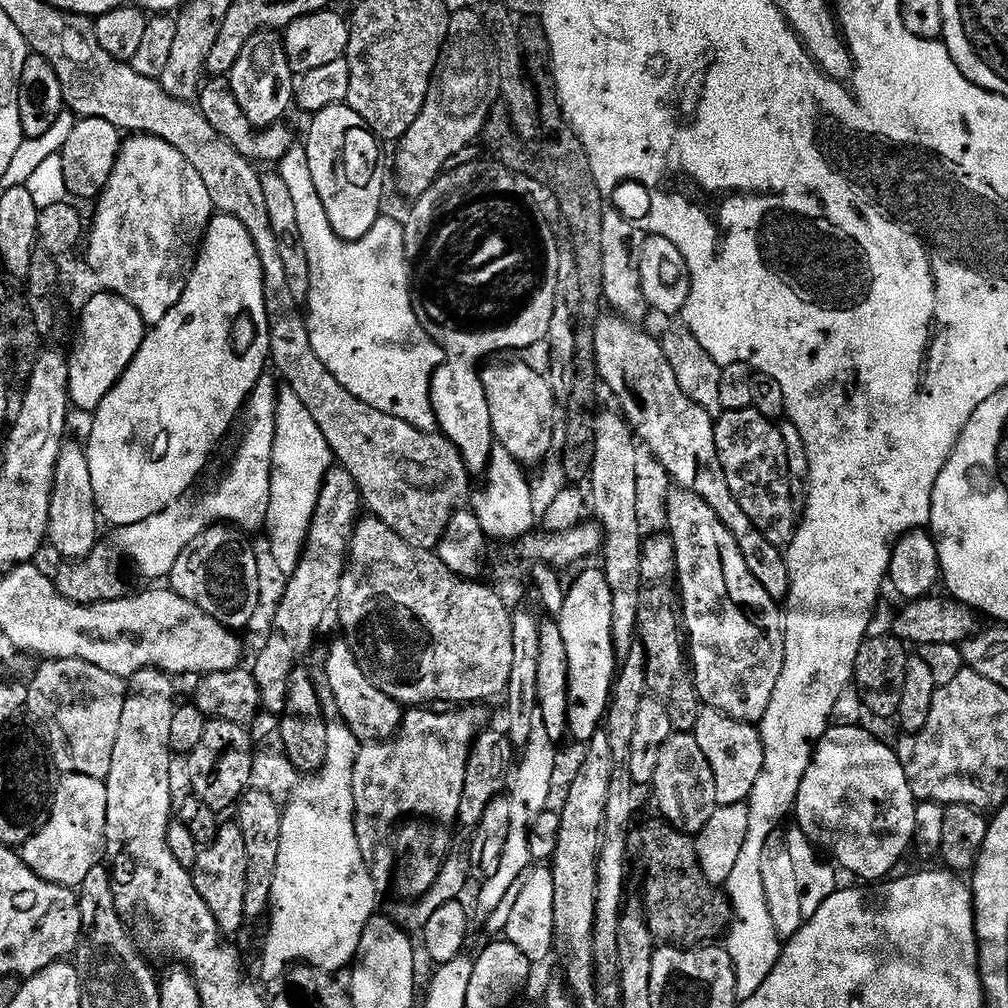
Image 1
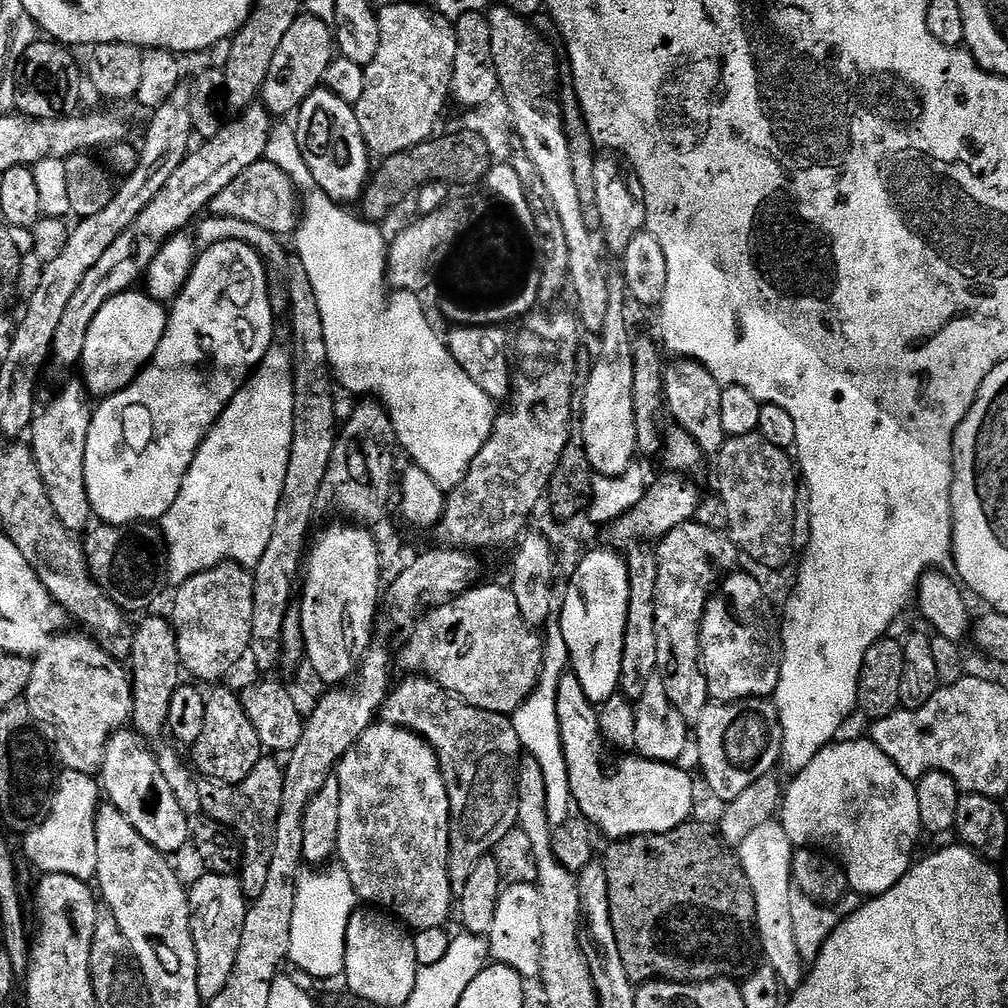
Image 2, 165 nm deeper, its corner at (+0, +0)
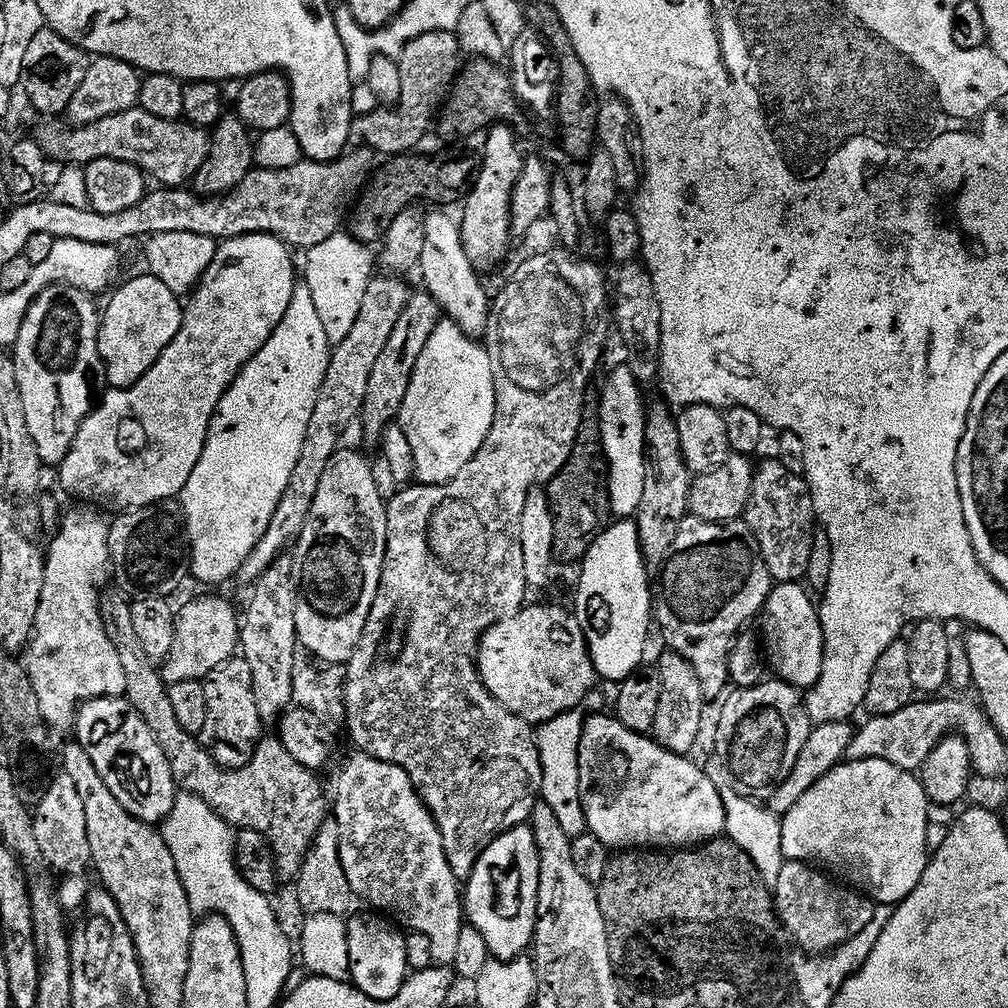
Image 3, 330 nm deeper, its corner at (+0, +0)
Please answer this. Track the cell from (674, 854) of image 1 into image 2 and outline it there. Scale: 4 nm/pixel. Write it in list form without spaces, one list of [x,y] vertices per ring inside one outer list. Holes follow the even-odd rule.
[[[689,822],[678,826],[674,830],[670,830],[666,834],[650,834],[649,836],[629,836],[627,840],[618,840],[611,845],[612,849],[608,852],[608,865],[606,865],[606,871],[608,873],[608,886],[609,886],[609,904],[610,912],[612,914],[613,930],[617,935],[618,950],[621,951],[622,962],[625,964],[625,968],[628,971],[631,979],[636,982],[655,981],[659,978],[661,981],[680,981],[682,983],[702,983],[704,980],[714,980],[720,977],[739,977],[739,972],[747,973],[748,959],[752,956],[752,947],[756,948],[758,944],[757,937],[757,924],[756,924],[756,904],[754,890],[751,888],[751,884],[748,881],[747,874],[744,873],[744,868],[741,864],[740,857],[729,845],[725,844],[723,836],[715,827],[712,828],[708,824],[696,824],[697,822]]]

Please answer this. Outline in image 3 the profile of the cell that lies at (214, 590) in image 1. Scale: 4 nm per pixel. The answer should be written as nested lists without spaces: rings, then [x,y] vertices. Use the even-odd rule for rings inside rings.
[[[200,596],[184,609],[179,609],[176,618],[174,646],[170,646],[168,659],[162,664],[162,679],[171,686],[178,682],[203,681],[207,675],[218,670],[237,655],[241,647],[242,620],[236,617],[236,608],[220,596]]]

